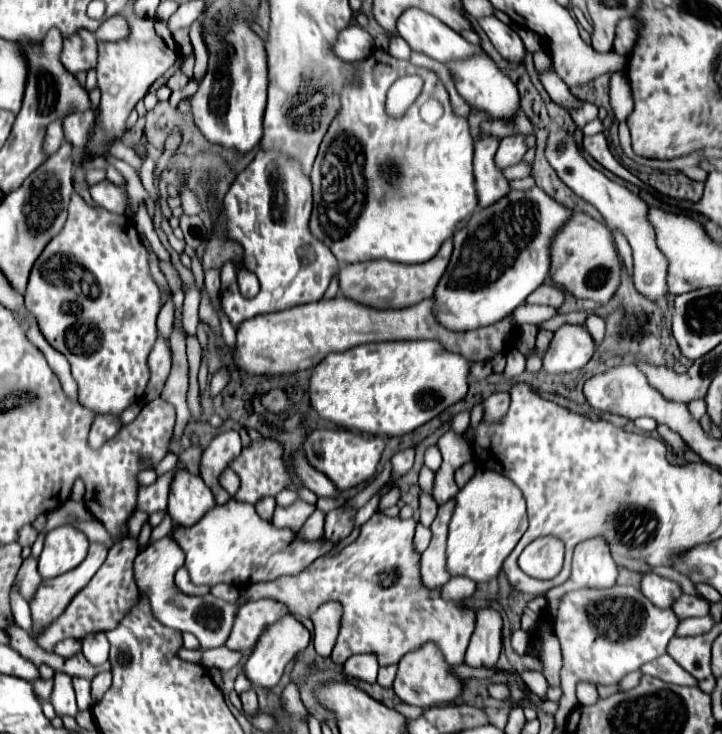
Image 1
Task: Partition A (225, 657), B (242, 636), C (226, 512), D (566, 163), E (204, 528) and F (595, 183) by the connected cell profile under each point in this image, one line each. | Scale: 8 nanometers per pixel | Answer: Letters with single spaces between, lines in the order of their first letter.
A
B
C E
D F

